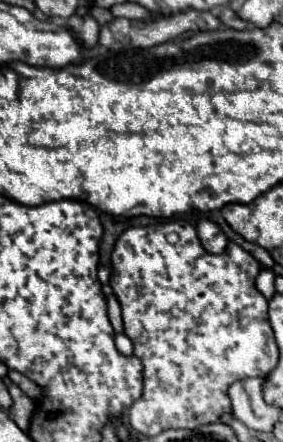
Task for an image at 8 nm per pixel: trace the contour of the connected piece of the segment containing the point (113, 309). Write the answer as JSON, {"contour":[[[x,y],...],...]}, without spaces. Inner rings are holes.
{"contour":[[[114,295],[108,297],[108,319],[110,319],[110,323],[112,323],[112,327],[114,327],[116,333],[122,333],[124,331],[122,317],[120,317],[120,303],[116,301]]]}

